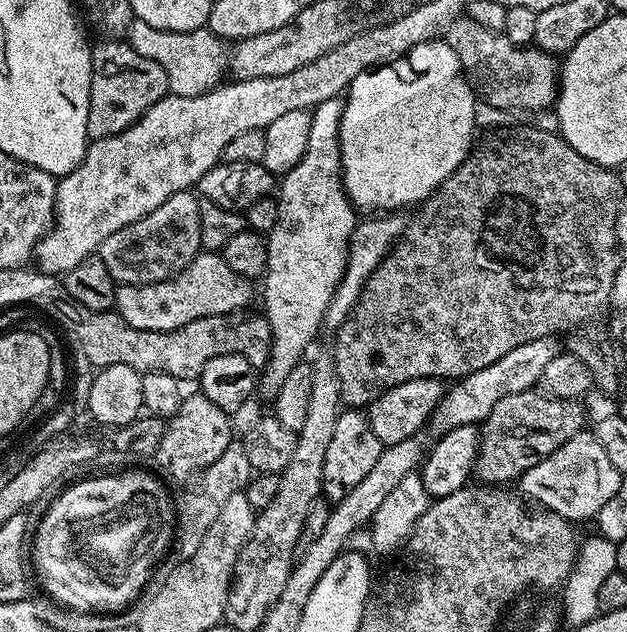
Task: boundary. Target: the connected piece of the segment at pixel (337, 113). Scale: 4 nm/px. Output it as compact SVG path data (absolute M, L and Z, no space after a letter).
M338 98L322 101L316 107L313 107L311 112L310 138L306 140L306 153L302 153L302 161L298 161L298 165L294 165L294 169L290 169L290 173L279 180L278 198L276 199L278 221L274 221L274 229L267 232L266 235L268 265L265 267L262 276L262 284L264 283L264 308L262 308L262 314L267 319L272 330L272 348L268 354L268 362L264 364L262 374L259 376L258 387L261 392L264 390L268 397L276 396L278 389L282 389L282 381L286 381L286 376L290 374L290 369L294 369L294 365L302 362L305 358L304 350L311 345L312 338L318 333L321 334L324 326L324 314L330 305L330 297L334 297L334 289L338 285L338 281L342 281L342 273L348 260L348 243L352 240L352 234L358 222L358 212L352 206L347 193L344 192L344 180L340 177L340 126L342 125L342 113L344 112L344 99Z

